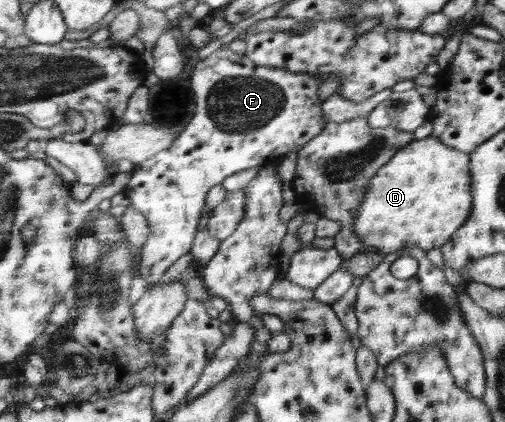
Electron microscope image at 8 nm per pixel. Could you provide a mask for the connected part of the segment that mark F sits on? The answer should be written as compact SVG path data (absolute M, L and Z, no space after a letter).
M219 48L207 58L199 60L198 63L196 63L196 67L193 68L190 83L192 85L195 100L195 113L193 113L189 125L187 125L175 140L173 140L172 145L169 146L167 150L160 151L160 154L156 154L153 158L135 165L131 173L131 179L129 179L129 184L123 191L127 198L129 198L131 206L137 209L137 211L140 211L148 222L149 236L146 243L143 244L142 254L138 265L138 273L142 279L145 279L148 284L154 285L154 283L157 283L157 280L165 274L165 271L167 271L177 259L184 257L185 254L191 251L193 247L192 244L195 242L198 233L197 226L200 222L201 211L203 211L207 193L211 187L222 184L225 177L233 175L233 173L238 173L245 169L270 165L277 159L282 159L282 157L289 153L289 151L295 151L297 153L297 150L303 148L307 142L312 141L313 138L321 133L321 130L325 129L326 120L324 119L324 111L321 100L317 94L317 90L322 83L323 81L321 81L321 79L317 79L317 77L313 77L313 75L293 75L293 73L283 71L283 69L273 69L273 67L257 64L253 62L253 60L250 60L247 55L233 52L229 48Z

